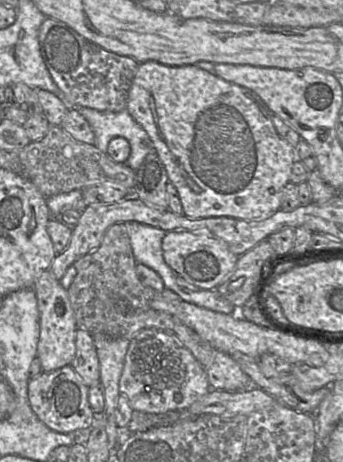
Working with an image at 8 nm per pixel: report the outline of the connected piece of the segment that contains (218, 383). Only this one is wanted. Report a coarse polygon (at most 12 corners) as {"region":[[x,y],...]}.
{"region":[[216,352],[206,373],[214,390],[253,386],[237,360]]}

